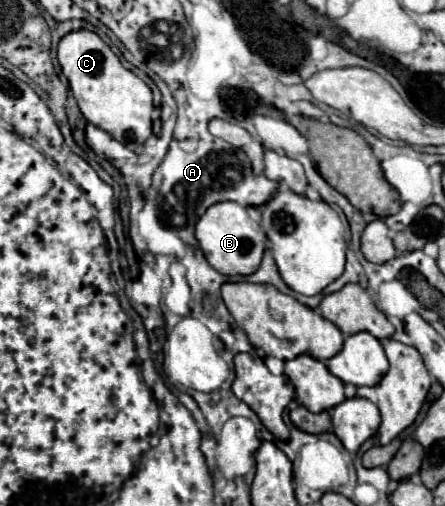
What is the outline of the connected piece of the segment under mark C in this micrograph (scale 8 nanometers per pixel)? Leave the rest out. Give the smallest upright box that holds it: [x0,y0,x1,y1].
[58,30,152,146]

